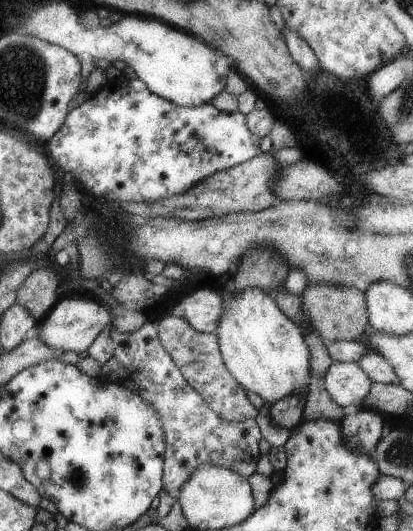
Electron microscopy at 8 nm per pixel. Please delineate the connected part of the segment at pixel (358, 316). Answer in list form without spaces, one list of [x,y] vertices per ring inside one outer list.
[[[306,285],[303,292],[303,307],[306,317],[310,319],[315,333],[323,341],[362,340],[369,325],[366,294],[354,287],[344,285]]]

